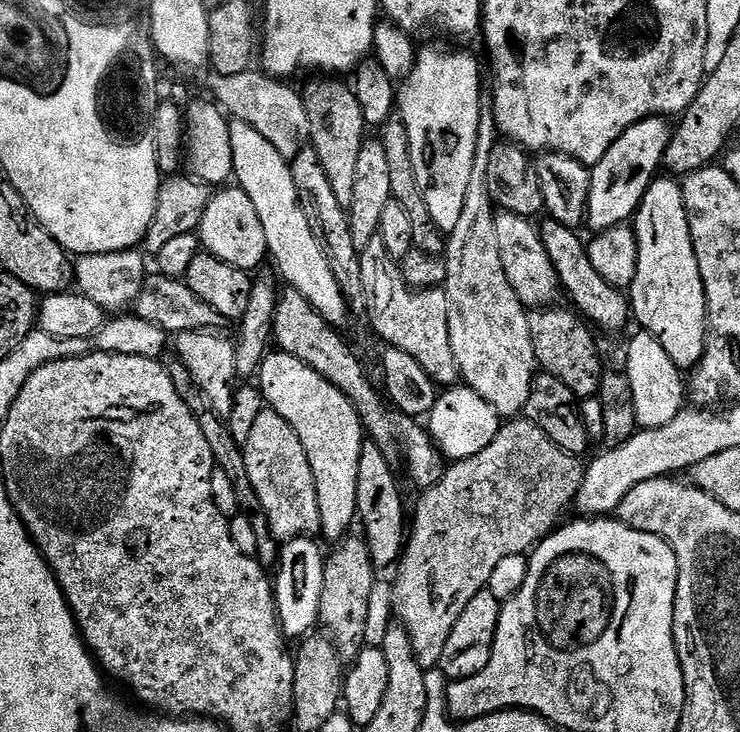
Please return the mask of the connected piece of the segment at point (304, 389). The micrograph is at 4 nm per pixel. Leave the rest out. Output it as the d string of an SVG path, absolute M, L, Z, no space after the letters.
M279 350L269 351L261 362L258 387L265 405L271 411L282 414L282 418L294 426L294 434L298 434L302 450L306 450L306 458L310 458L314 486L318 490L322 536L331 542L343 540L349 535L351 528L348 527L358 520L358 458L362 458L366 443L359 414L342 390L322 378L322 374L310 370L306 362L298 362L298 358Z

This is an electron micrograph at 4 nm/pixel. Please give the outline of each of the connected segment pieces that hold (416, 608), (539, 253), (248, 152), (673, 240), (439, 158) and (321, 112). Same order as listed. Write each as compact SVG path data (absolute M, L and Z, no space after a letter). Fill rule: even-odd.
M512 418L501 423L498 431L489 440L492 441L481 452L476 452L473 456L472 453L465 455L464 459L449 463L445 467L444 477L440 479L440 483L419 493L420 501L416 504L416 513L413 516L411 513L410 516L410 531L406 536L404 555L400 557L399 565L394 572L396 581L392 584L392 612L400 619L397 621L406 630L410 646L414 646L414 658L425 670L435 669L439 665L442 650L446 650L446 638L450 638L450 630L454 630L454 622L458 622L462 610L466 610L466 605L474 598L474 594L487 589L490 574L494 574L498 562L502 562L502 558L510 558L510 554L523 556L531 553L541 540L545 540L551 532L556 531L558 525L565 519L564 511L575 505L576 495L584 481L585 465L581 457L572 456L566 450L562 450L562 446L550 442L550 438L546 438L546 434L542 434L542 430L538 430L538 426L534 426L527 418Z
M497 211L494 231L498 237L498 251L502 257L502 270L514 286L514 294L529 310L546 308L557 303L556 295L561 295L560 279L546 254L546 246L540 241L540 229L529 217L513 212ZM533 224L533 225L532 225Z
M232 120L228 129L232 176L246 198L254 202L254 210L258 210L258 218L266 234L268 256L276 263L274 268L279 279L287 287L298 290L298 294L302 294L302 298L306 298L306 302L310 302L310 306L314 306L314 310L318 310L326 322L343 325L343 320L350 316L348 300L342 294L342 286L338 286L338 278L334 278L334 270L330 270L330 262L326 262L326 254L318 238L314 238L314 230L310 230L310 222L298 198L298 186L294 186L290 161L278 154L275 146L266 142L266 138L262 138L254 126L241 120Z
M668 174L653 179L639 197L638 207L634 212L634 227L638 238L638 270L634 274L634 282L630 289L631 315L635 323L636 320L640 323L639 327L643 331L649 332L654 338L658 338L658 342L662 342L662 347L666 349L666 354L670 354L674 366L682 370L691 370L704 357L704 346L708 343L710 333L704 283L698 270L698 258L694 254L684 190L679 179Z
M423 47L417 51L412 73L398 88L398 113L409 134L410 157L418 186L434 224L443 234L454 230L466 203L481 107L480 64L470 53Z
M316 78L308 89L303 89L304 106L310 118L312 134L310 146L322 158L322 170L330 178L330 187L338 202L346 210L354 198L354 173L358 167L358 154L366 139L366 122L362 118L365 105L361 97L351 87L343 84L340 78ZM360 99L360 100L359 100Z

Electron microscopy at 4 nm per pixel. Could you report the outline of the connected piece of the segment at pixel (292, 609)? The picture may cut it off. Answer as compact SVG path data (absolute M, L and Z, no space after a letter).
M312 538L289 540L279 549L278 567L274 572L274 591L276 593L276 614L285 637L303 637L317 627L320 618L320 599L322 598L322 578L324 577L325 553L320 553L317 541Z

